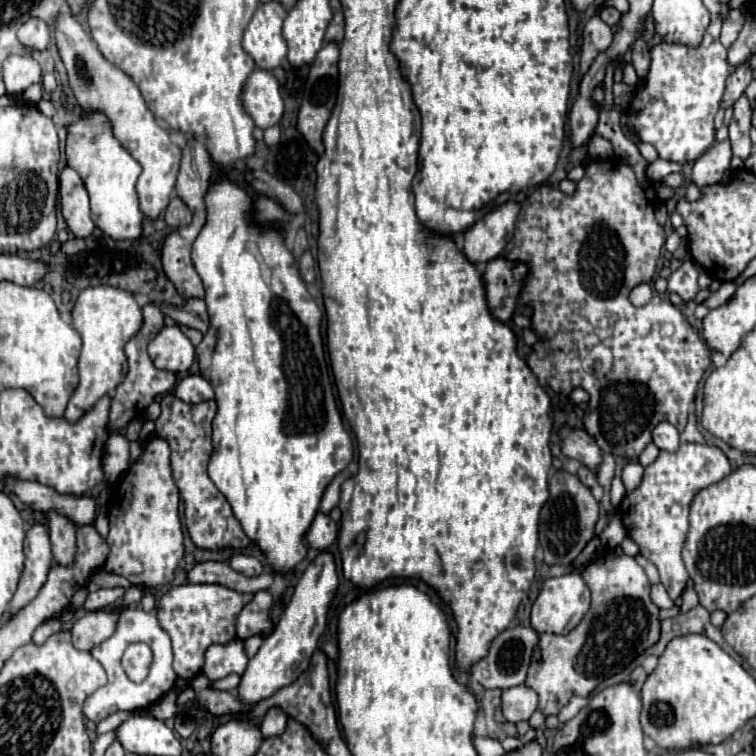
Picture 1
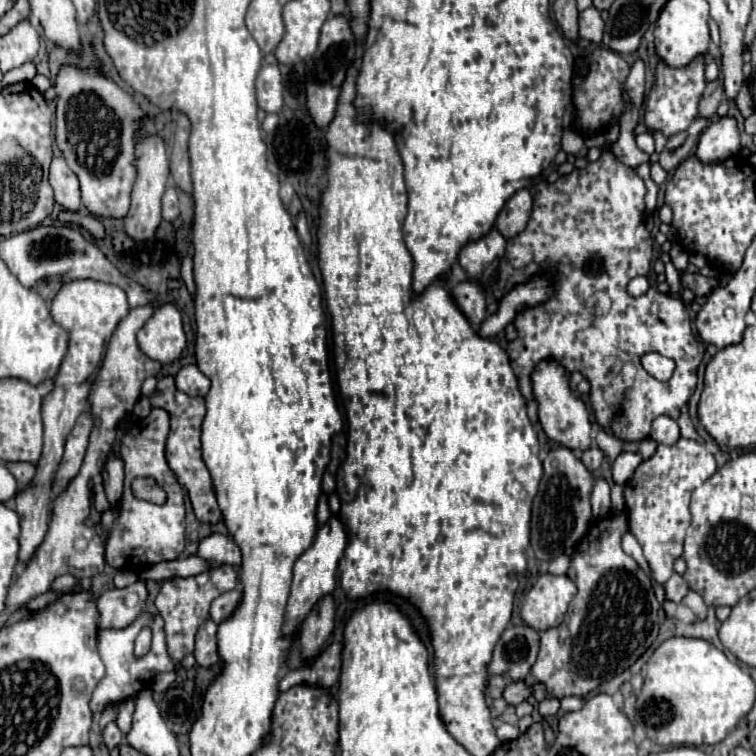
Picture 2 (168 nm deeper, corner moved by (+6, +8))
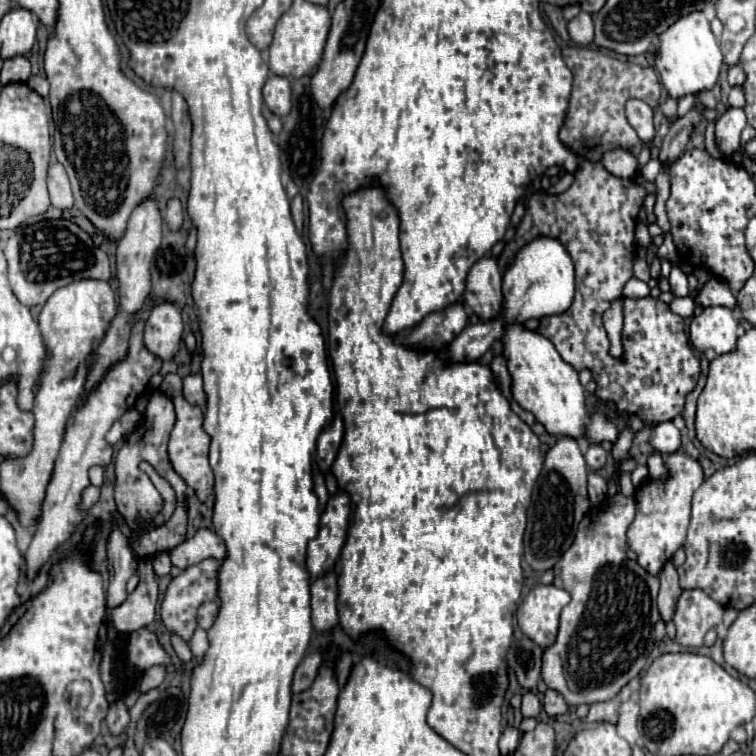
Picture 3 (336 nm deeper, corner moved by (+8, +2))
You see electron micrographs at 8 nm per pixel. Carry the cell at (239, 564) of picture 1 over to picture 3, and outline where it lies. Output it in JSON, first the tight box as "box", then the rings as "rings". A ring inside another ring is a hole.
{"box":[171,528,225,570],"rings":[[[201,528],[197,530],[197,534],[193,538],[183,540],[173,552],[171,552],[171,562],[173,566],[185,570],[205,558],[215,558],[215,560],[223,560],[225,558],[225,544],[223,540],[209,528]]]}

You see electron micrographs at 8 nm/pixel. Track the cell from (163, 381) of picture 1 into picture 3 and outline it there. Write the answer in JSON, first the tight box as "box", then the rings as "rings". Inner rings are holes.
{"box":[25,320,163,578],"rings":[[[141,320],[135,322],[135,326],[131,330],[131,344],[129,344],[127,360],[115,364],[109,370],[107,378],[93,390],[93,394],[89,394],[87,402],[77,408],[77,412],[73,414],[73,420],[69,420],[69,424],[67,424],[65,440],[61,444],[59,456],[55,460],[55,468],[53,468],[53,474],[51,474],[51,480],[47,486],[47,496],[43,500],[43,510],[41,510],[41,518],[37,524],[37,532],[35,532],[33,542],[25,554],[29,578],[37,576],[39,568],[51,558],[55,548],[59,544],[63,544],[69,538],[69,534],[75,530],[75,526],[83,520],[83,512],[79,512],[79,496],[81,496],[83,488],[87,488],[87,484],[89,484],[87,470],[95,464],[105,468],[111,462],[113,450],[105,442],[105,434],[109,432],[113,422],[123,412],[127,412],[129,408],[135,406],[137,396],[145,392],[147,380],[161,370],[161,364],[163,364],[161,358],[151,354],[143,344],[143,322]]]}

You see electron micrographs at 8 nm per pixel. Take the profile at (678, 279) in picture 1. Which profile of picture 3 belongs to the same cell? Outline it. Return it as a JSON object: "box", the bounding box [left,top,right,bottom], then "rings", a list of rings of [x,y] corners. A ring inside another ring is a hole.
{"box":[695,278,737,308],"rings":[[[711,278],[705,284],[705,288],[699,292],[699,296],[695,298],[695,302],[701,304],[701,306],[705,306],[705,308],[707,306],[725,306],[725,308],[735,308],[737,306],[735,294],[719,278]]]}

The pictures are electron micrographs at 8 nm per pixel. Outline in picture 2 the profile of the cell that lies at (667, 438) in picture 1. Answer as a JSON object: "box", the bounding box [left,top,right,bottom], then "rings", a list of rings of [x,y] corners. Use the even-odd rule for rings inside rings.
{"box":[651,416,679,446],"rings":[[[657,416],[651,424],[651,438],[657,442],[657,444],[665,444],[665,446],[671,446],[679,440],[679,426],[673,418],[669,416]]]}

